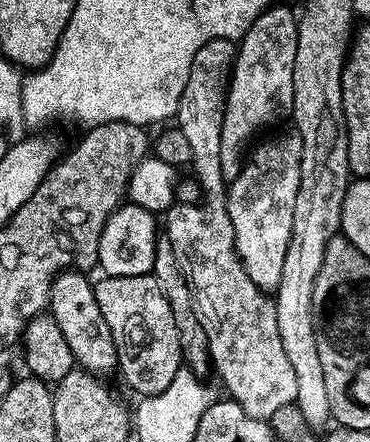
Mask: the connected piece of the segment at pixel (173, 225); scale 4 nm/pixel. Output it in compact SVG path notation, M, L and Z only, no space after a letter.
M215 38L199 46L199 54L195 54L195 62L191 62L191 74L187 78L187 86L183 86L183 98L179 98L175 126L191 145L191 171L199 182L203 199L195 204L172 204L163 216L163 234L171 242L171 250L175 250L175 259L179 261L189 283L199 322L203 322L203 331L207 333L212 371L217 371L218 378L225 383L225 388L229 391L226 392L228 399L243 406L243 410L247 410L251 418L268 422L275 410L296 401L299 382L295 378L295 369L283 350L283 341L279 338L276 303L271 299L270 293L263 291L251 280L243 262L237 257L235 226L231 226L229 212L225 209L227 181L223 178L223 166L219 164L219 150L223 150L225 99L229 93L229 80L233 77L233 61L236 58L237 44L234 41Z

